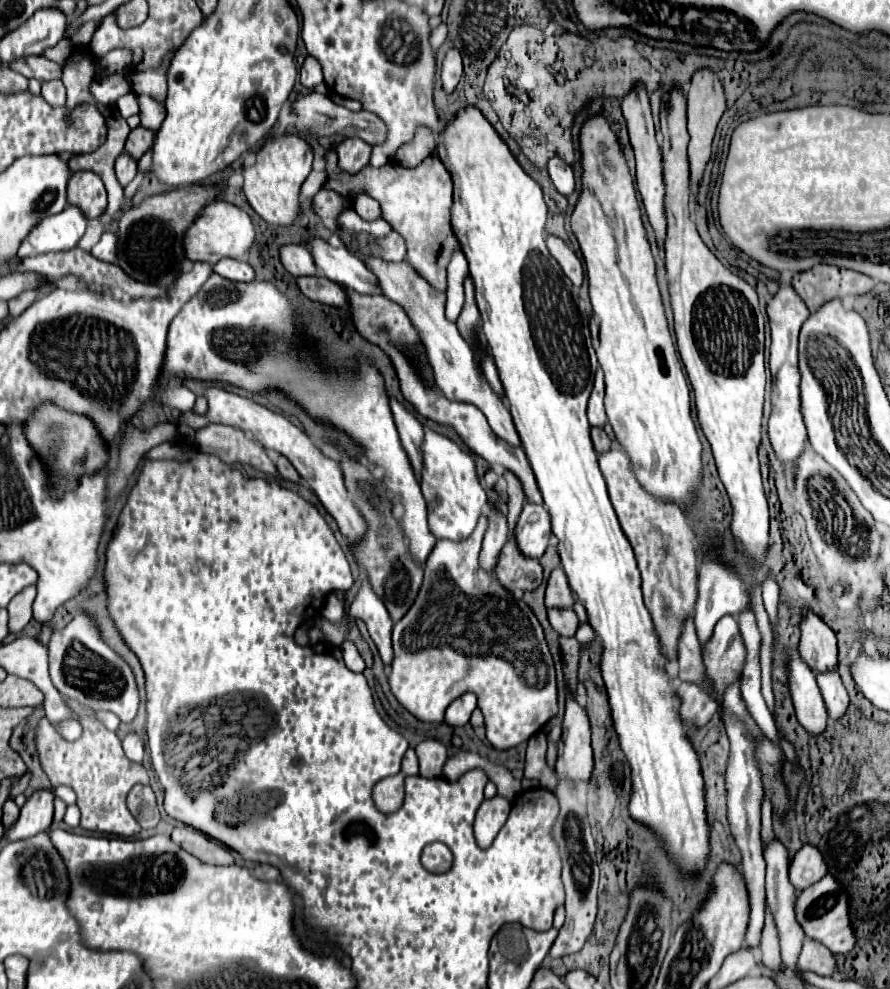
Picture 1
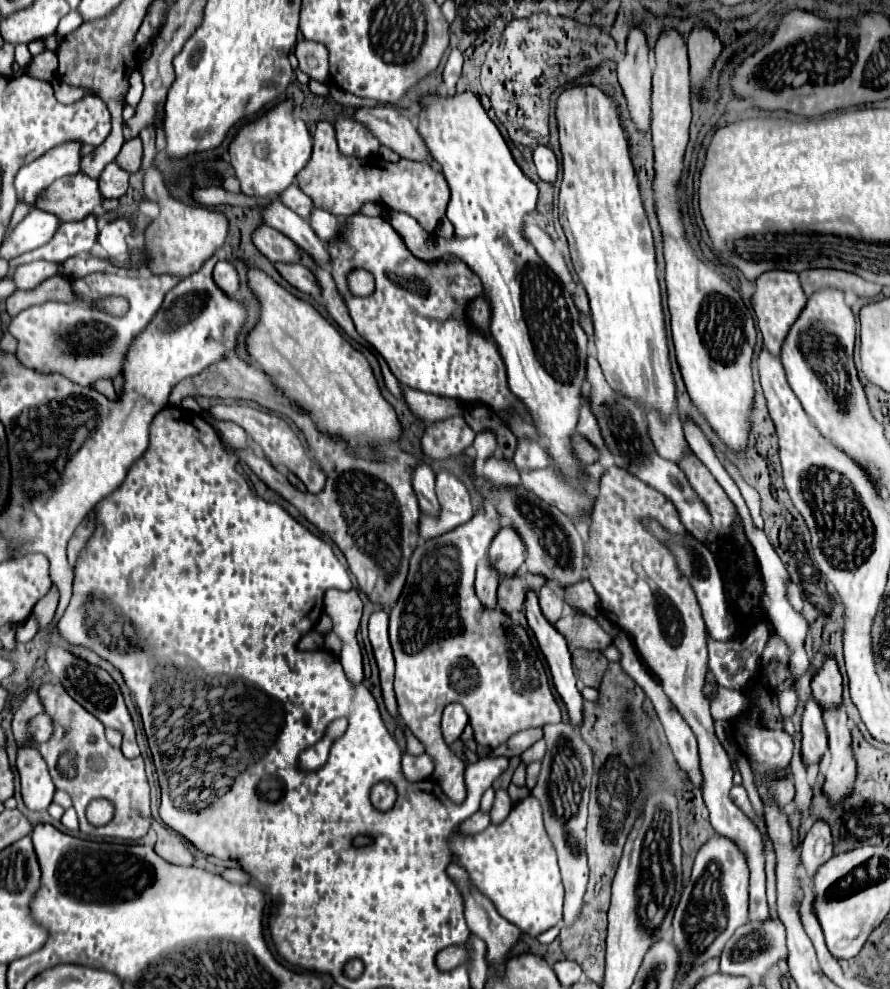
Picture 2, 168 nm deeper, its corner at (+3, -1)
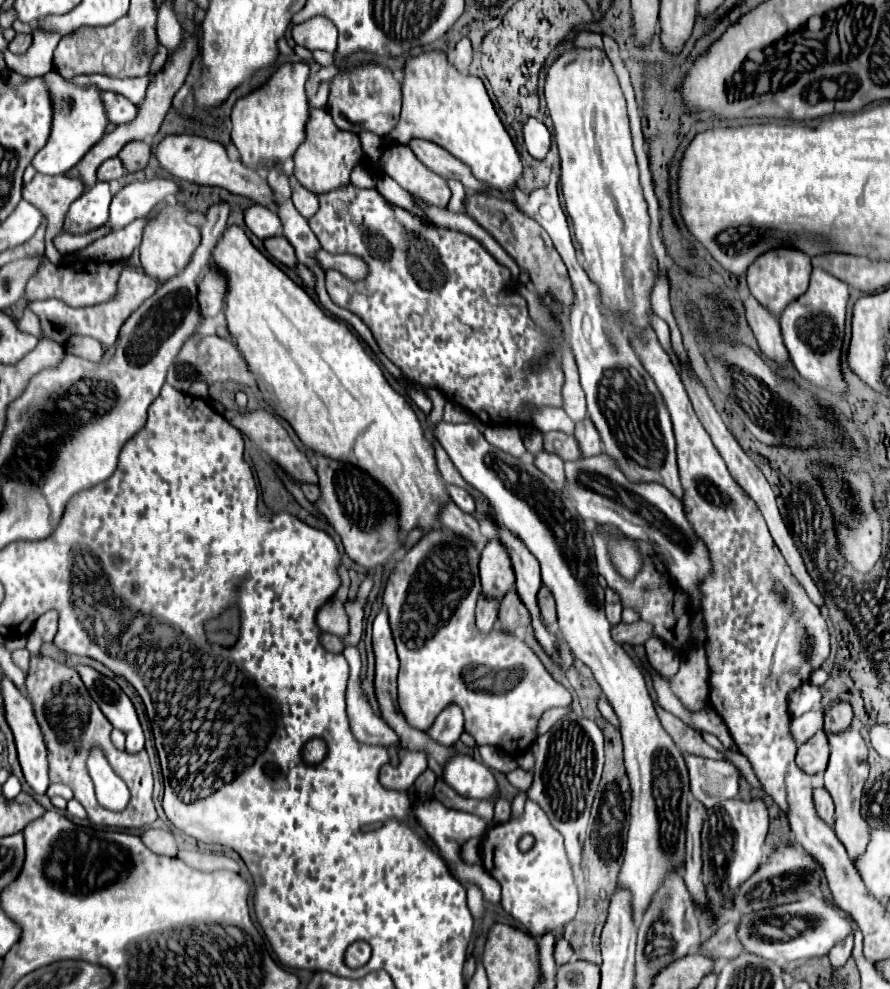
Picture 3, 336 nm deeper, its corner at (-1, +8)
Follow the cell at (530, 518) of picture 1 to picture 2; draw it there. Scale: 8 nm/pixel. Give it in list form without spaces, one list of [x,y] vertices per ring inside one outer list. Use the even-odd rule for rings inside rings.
[[[506,525],[500,527],[496,537],[492,539],[492,545],[488,549],[488,561],[500,573],[500,577],[508,577],[516,575],[516,571],[524,563],[524,553],[526,549],[522,539],[510,525]]]

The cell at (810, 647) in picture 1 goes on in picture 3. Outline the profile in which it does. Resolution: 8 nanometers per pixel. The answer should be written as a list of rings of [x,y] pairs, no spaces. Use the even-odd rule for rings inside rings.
[[[836,700],[824,714],[824,730],[828,734],[842,732],[852,724],[852,706],[846,700]]]

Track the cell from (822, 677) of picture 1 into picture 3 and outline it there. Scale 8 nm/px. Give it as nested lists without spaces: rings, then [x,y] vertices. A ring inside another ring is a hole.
[[[850,726],[838,734],[830,736],[830,762],[824,774],[824,788],[830,792],[836,804],[836,836],[848,850],[850,860],[854,860],[860,852],[864,852],[868,844],[868,824],[860,816],[860,796],[862,786],[868,778],[868,748],[860,736],[860,732]]]

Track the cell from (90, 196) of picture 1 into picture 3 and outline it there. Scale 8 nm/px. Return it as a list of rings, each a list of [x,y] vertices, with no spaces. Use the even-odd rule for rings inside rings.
[[[36,174],[32,178],[32,182],[26,184],[24,190],[22,190],[22,198],[28,200],[30,204],[34,204],[36,208],[40,208],[46,214],[46,218],[48,218],[45,234],[45,255],[53,264],[60,264],[62,255],[54,247],[52,238],[60,234],[62,222],[64,222],[64,216],[66,216],[70,204],[74,200],[78,200],[84,194],[84,190],[86,190],[86,184],[78,176],[76,178],[70,178],[70,176],[40,176],[40,174]]]

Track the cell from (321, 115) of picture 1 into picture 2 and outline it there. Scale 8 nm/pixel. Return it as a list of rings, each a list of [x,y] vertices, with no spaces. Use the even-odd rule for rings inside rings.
[[[360,107],[356,109],[356,119],[372,129],[378,141],[390,149],[394,149],[402,159],[424,161],[436,167],[430,157],[420,133],[412,125],[412,121],[392,107]]]

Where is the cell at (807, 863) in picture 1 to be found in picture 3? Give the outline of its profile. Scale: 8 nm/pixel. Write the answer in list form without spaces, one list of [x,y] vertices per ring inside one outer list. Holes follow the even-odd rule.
[[[824,788],[814,790],[814,806],[816,806],[818,818],[824,820],[828,826],[832,826],[832,822],[834,822],[834,802]]]

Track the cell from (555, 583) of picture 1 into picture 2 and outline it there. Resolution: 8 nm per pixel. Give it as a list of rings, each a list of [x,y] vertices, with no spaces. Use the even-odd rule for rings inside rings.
[[[542,585],[540,591],[538,591],[538,597],[540,597],[540,609],[544,613],[544,617],[556,625],[556,621],[562,617],[562,611],[564,611],[564,599],[560,597],[560,593],[552,587],[552,585]]]

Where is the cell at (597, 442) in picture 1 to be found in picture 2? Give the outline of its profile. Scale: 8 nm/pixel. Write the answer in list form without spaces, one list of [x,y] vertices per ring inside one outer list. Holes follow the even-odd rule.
[[[572,435],[572,447],[576,449],[576,457],[580,457],[582,465],[592,465],[598,461],[598,451],[582,435]]]

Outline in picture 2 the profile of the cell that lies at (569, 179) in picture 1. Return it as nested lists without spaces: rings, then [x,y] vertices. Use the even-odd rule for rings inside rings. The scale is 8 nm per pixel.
[[[538,145],[538,147],[534,149],[534,165],[536,165],[538,177],[540,177],[542,181],[548,181],[548,183],[554,183],[554,181],[556,181],[558,161],[556,161],[556,155],[552,153],[550,147]]]

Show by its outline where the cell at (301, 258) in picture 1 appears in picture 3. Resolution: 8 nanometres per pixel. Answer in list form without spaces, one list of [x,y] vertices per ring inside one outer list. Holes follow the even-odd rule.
[[[254,204],[244,212],[244,220],[248,230],[256,234],[260,240],[282,236],[282,222],[278,214],[270,208],[260,208],[258,204]]]

